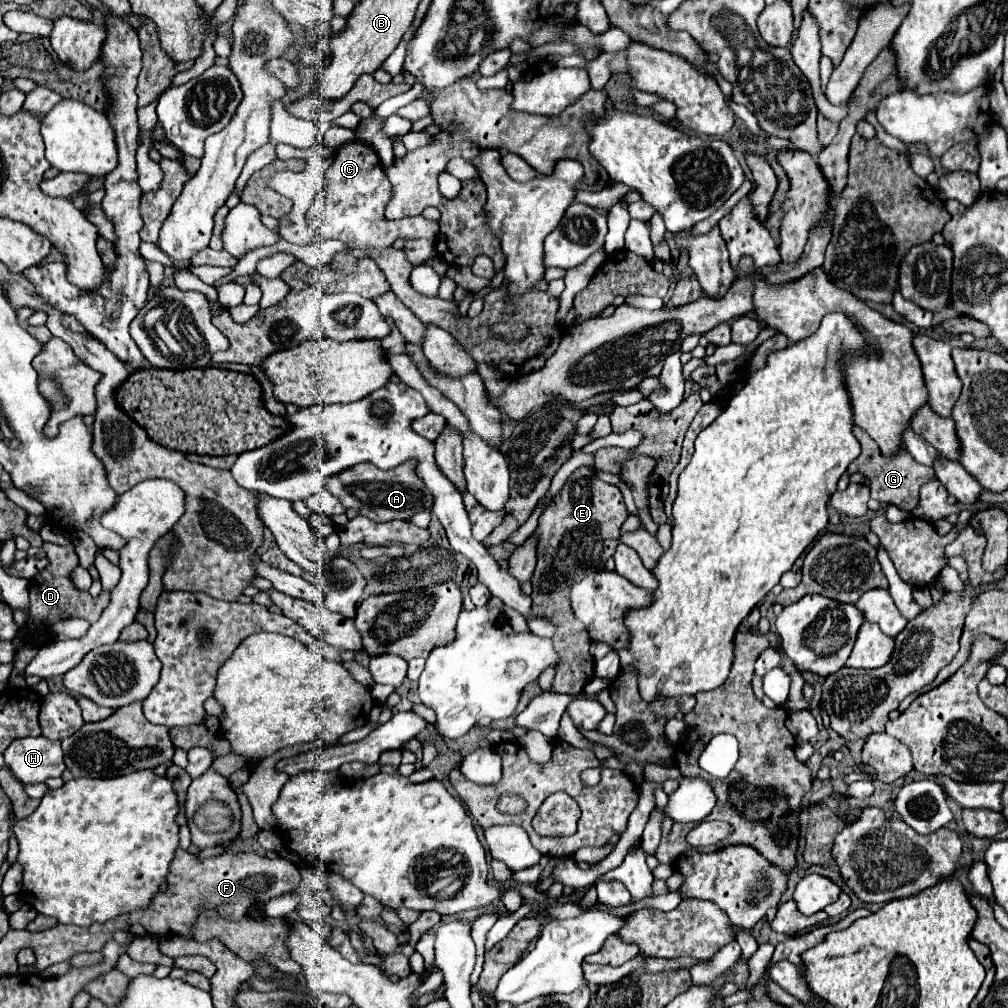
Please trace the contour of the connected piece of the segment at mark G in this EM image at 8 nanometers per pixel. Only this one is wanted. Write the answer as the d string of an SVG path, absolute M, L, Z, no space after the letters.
M856 426L854 434L856 434L856 438L862 444L862 454L850 464L848 472L854 472L854 474L858 472L864 478L868 478L872 498L878 500L880 504L894 504L894 506L898 506L900 510L906 510L906 512L914 510L918 506L918 500L920 500L920 488L922 488L922 484L934 480L932 468L918 464L906 450L900 450L896 456L886 458L886 456L882 456L880 448L876 448L876 442L868 434L864 434L862 428Z

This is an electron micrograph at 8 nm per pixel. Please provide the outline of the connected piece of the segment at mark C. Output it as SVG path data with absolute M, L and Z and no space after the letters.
M354 140L350 144L344 144L342 148L328 148L328 146L317 144L317 157L309 157L306 168L300 174L304 174L304 180L310 186L314 186L314 192L316 192L314 202L308 208L314 218L306 219L305 216L294 216L293 222L296 221L296 218L306 220L308 236L312 238L312 243L320 242L320 240L340 240L348 248L368 250L368 248L388 248L398 238L428 238L428 240L434 240L438 236L438 222L428 222L422 216L412 216L412 218L394 220L394 222L386 220L384 208L388 206L388 200L392 196L392 184L390 184L388 176L384 174L384 168L380 166L380 160L378 160L376 152L372 148L368 148L366 144L358 142L358 140Z

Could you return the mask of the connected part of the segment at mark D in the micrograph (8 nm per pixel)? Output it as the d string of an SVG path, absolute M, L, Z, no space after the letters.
M44 544L44 550L48 554L48 566L30 580L30 624L52 624L58 622L64 616L70 618L84 618L88 622L96 622L102 614L102 610L110 602L110 592L102 592L98 598L92 598L88 592L80 592L74 588L70 580L70 572L78 566L78 556L74 552L74 546L58 546L58 544Z

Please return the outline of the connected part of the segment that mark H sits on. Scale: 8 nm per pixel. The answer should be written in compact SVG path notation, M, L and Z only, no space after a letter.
M44 736L14 740L6 748L4 760L22 784L44 782L52 776L62 776L64 772L60 740L48 740Z

